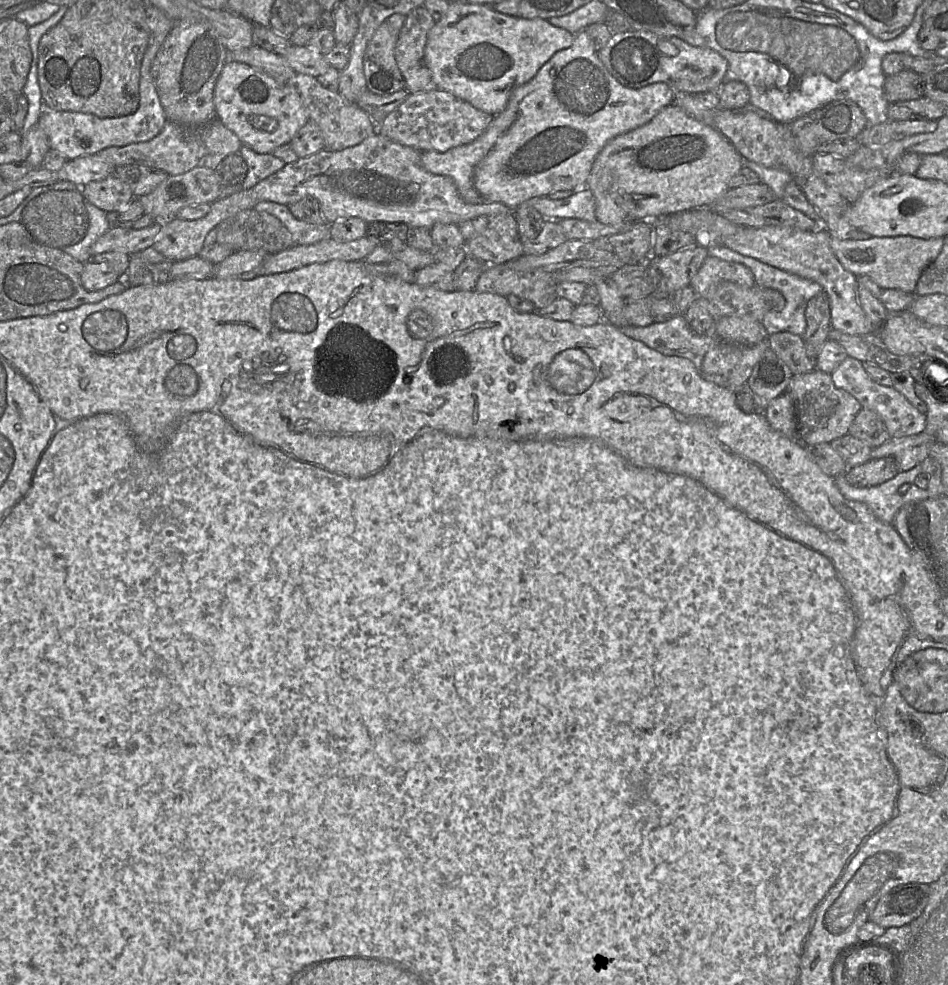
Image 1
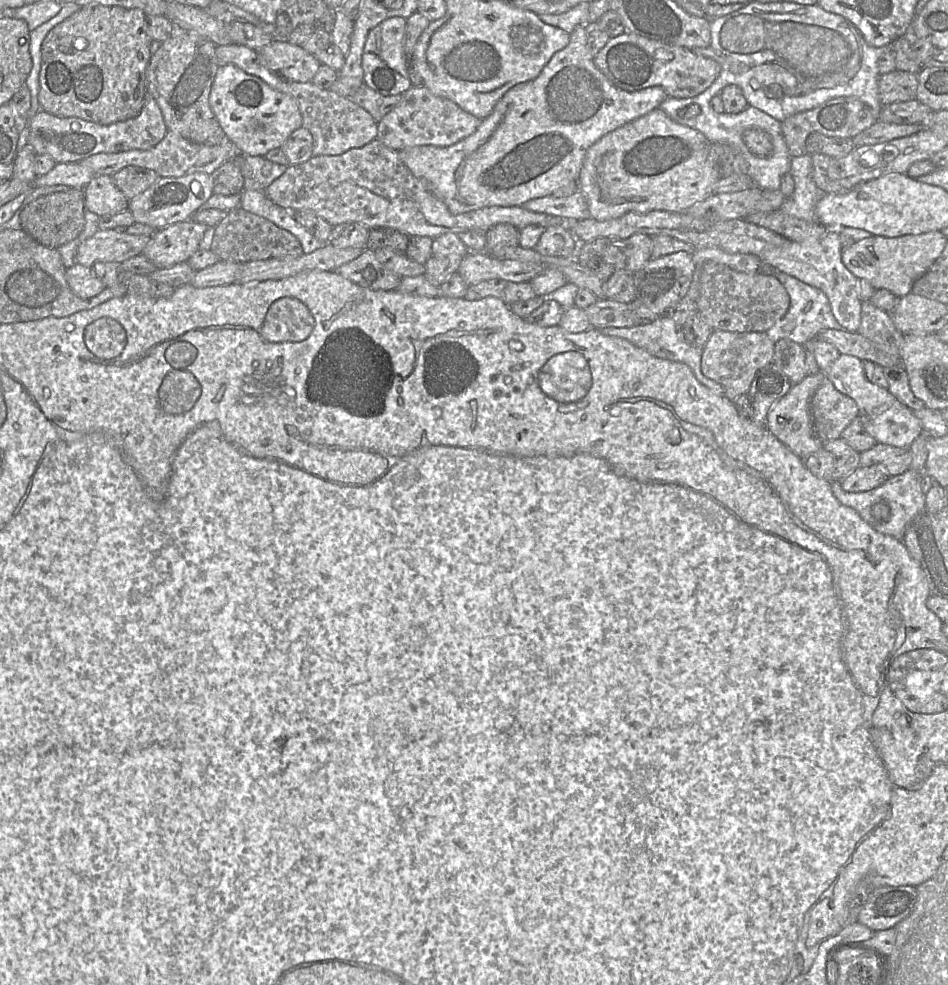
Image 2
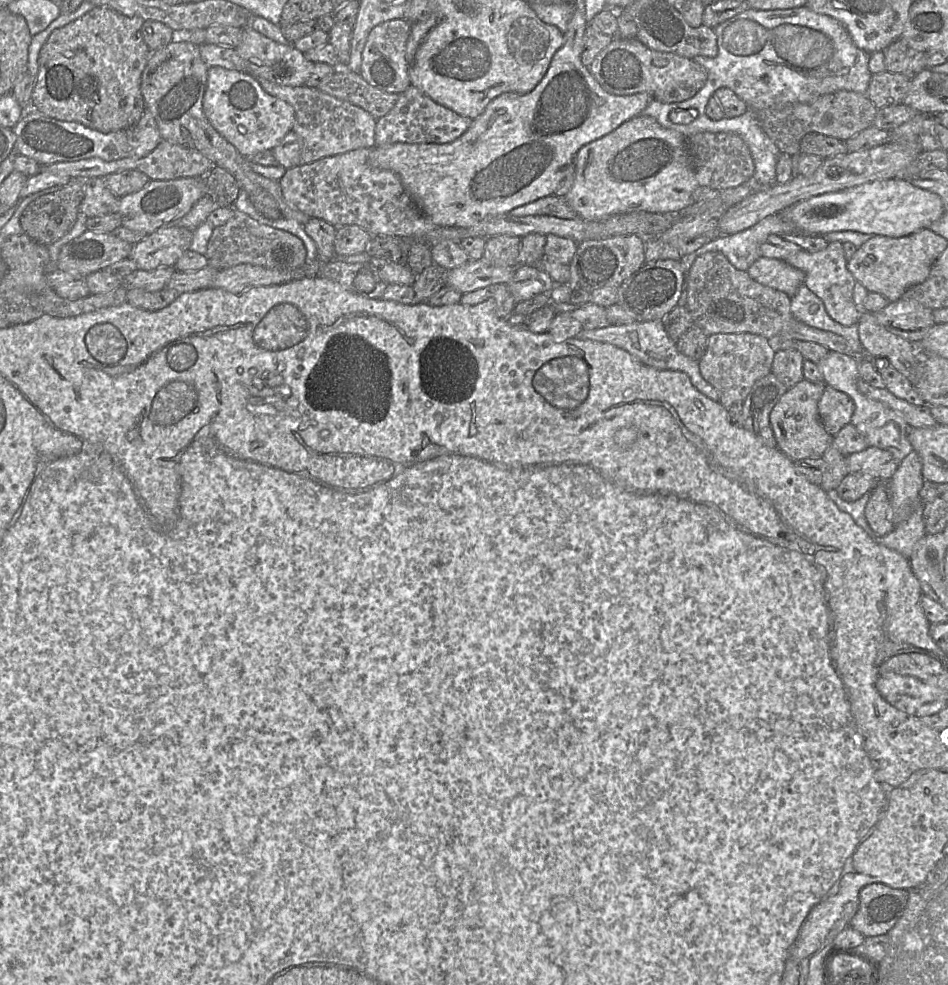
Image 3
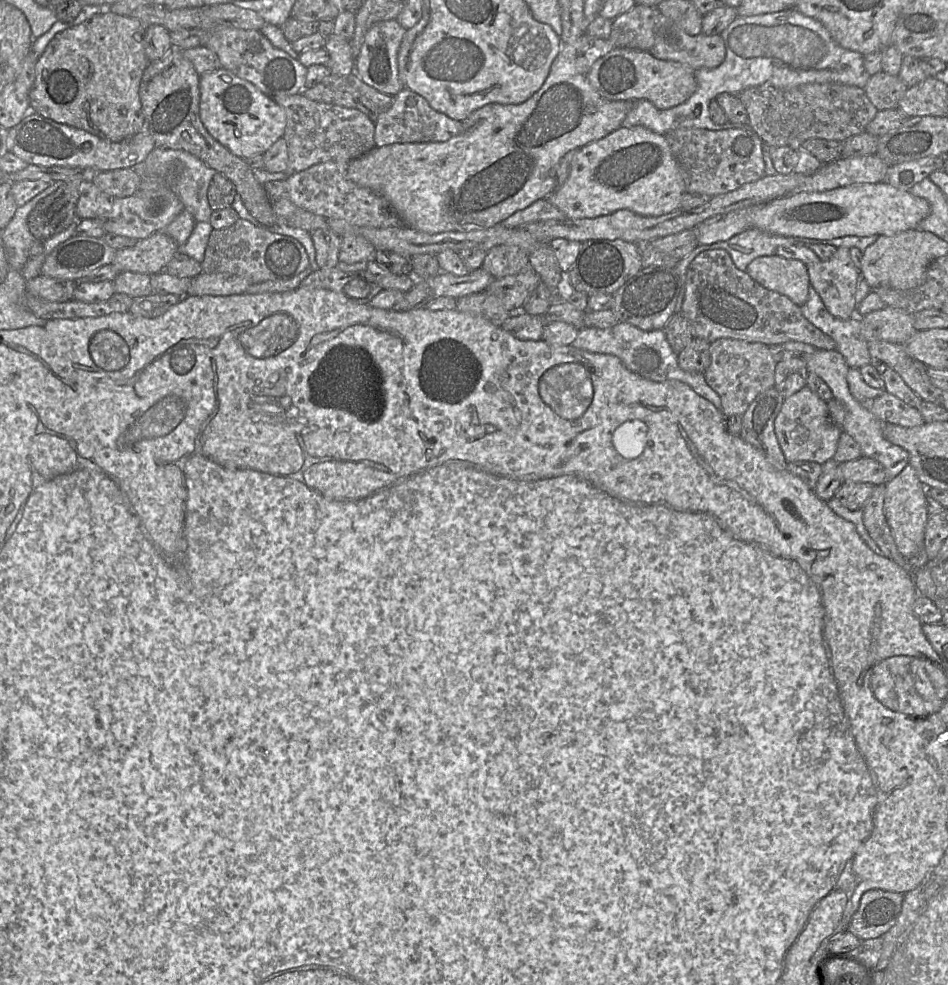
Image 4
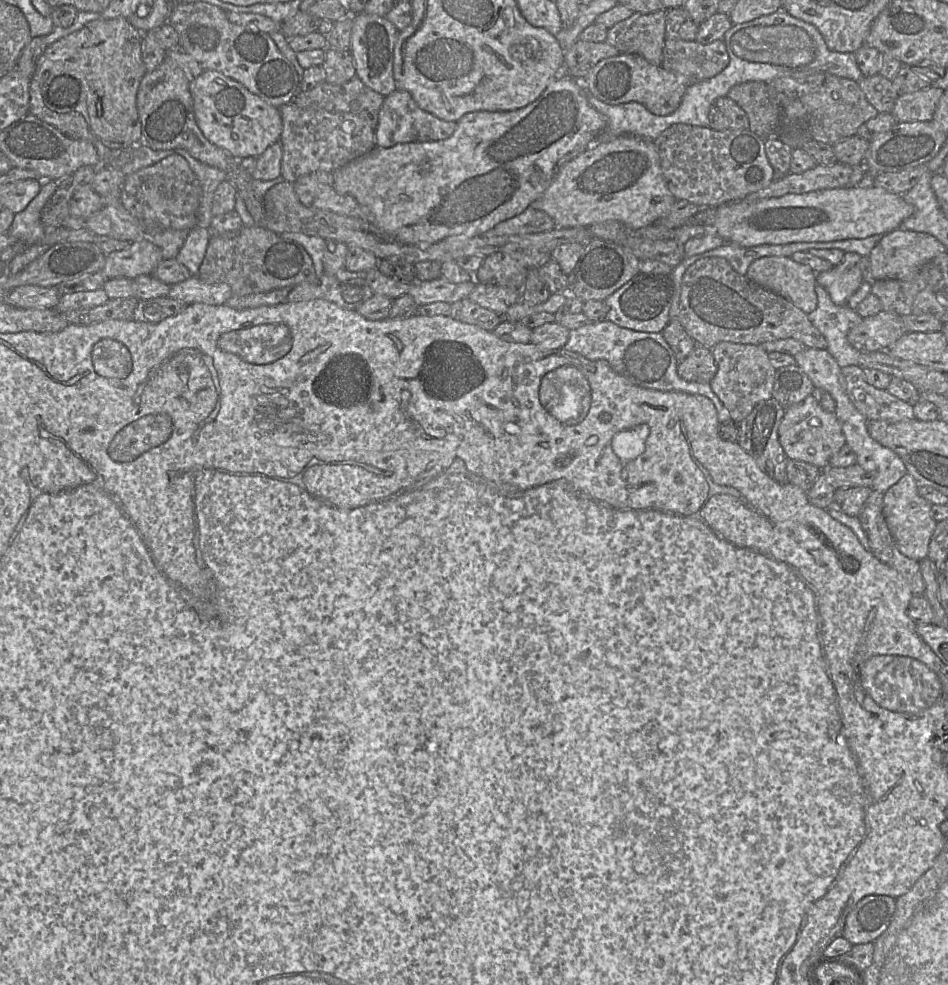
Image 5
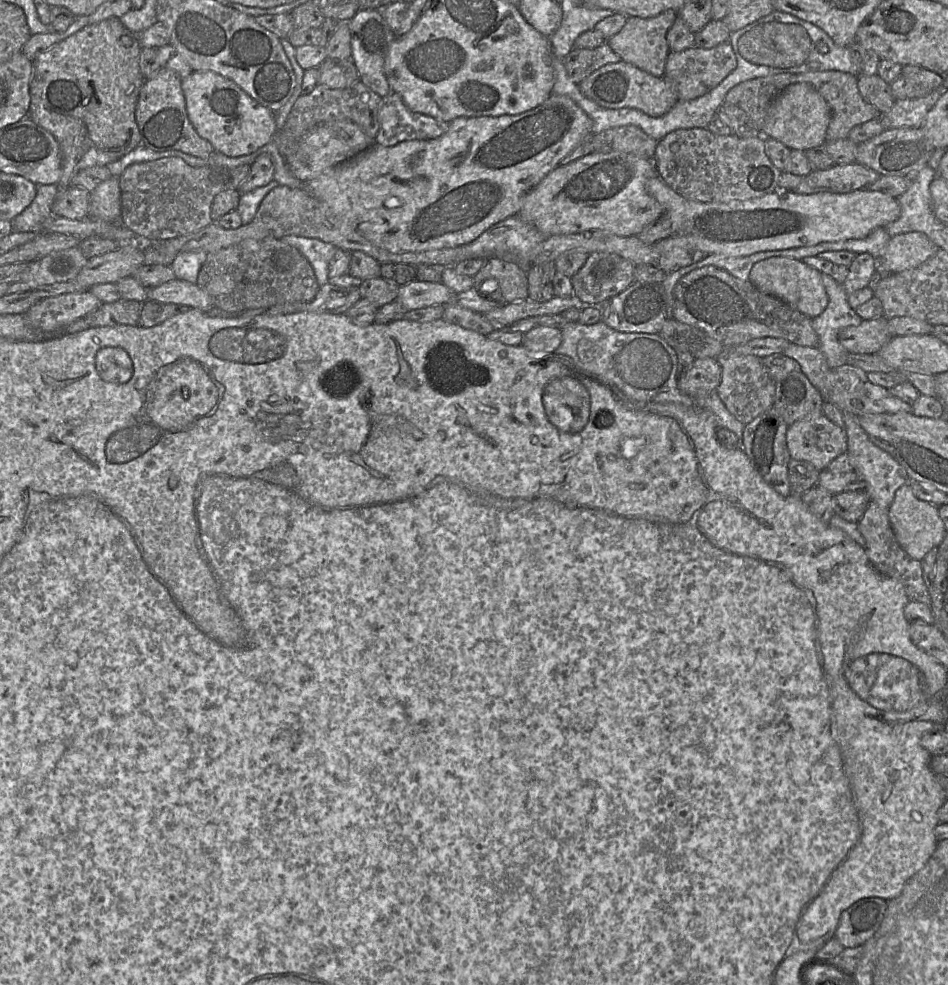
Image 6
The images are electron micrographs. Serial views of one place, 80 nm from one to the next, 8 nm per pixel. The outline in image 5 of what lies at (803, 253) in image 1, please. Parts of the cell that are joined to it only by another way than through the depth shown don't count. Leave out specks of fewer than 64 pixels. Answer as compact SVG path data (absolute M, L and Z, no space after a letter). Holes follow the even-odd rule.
M845 252L842 262L832 269L816 273L816 283L822 286L836 305L845 305L863 282L861 255Z

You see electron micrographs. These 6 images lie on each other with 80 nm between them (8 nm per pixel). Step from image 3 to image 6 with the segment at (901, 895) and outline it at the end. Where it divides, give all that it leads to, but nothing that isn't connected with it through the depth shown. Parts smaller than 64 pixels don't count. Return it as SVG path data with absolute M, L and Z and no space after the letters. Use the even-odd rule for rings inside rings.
M879 897L857 901L842 913L834 937L844 948L863 945L878 930L888 904L889 901Z

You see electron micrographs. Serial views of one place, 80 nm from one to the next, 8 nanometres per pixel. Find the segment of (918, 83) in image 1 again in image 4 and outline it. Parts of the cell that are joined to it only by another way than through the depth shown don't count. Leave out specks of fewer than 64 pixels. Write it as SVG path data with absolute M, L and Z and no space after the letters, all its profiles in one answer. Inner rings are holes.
M880 71L870 76L863 90L878 111L898 108L898 103L909 88L898 76Z

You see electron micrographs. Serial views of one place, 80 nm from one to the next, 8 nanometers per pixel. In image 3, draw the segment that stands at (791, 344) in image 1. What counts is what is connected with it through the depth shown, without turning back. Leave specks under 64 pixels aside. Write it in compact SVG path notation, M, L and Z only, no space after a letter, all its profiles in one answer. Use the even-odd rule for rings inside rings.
M796 348L775 351L771 372L787 389L804 379L804 358Z

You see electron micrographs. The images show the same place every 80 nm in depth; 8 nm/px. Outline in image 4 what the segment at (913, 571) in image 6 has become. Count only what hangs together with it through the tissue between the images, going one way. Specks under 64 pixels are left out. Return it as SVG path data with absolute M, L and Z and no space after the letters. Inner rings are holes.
M879 484L874 487L871 496L863 507L863 523L883 555L912 573L908 559L902 556L897 549L890 526L886 520L884 512L885 492L886 484Z

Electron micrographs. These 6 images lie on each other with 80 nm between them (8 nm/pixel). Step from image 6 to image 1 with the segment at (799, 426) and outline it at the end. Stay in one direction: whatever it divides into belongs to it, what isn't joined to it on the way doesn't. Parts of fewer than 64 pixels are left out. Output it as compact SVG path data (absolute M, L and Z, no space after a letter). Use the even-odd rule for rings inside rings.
M783 393L773 399L767 406L765 417L770 426L786 437L798 440L795 406L792 398Z

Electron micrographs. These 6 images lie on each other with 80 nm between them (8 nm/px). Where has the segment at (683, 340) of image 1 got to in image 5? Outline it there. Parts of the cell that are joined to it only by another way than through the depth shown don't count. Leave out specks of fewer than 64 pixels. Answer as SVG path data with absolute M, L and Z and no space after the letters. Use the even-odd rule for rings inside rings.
M603 319L571 329L569 339L563 348L576 352L589 360L605 360L616 373L637 386L659 391L678 391L702 395L711 400L715 408L718 409L715 401L719 398L709 383L686 381L678 375L678 362L674 352L660 332L636 331Z

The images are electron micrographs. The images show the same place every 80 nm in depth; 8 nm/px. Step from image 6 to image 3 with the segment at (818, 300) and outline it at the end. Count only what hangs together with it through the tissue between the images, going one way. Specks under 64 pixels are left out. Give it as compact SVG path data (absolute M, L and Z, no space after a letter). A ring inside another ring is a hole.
M760 257L747 270L752 279L792 297L804 284L803 271L789 265L782 259Z

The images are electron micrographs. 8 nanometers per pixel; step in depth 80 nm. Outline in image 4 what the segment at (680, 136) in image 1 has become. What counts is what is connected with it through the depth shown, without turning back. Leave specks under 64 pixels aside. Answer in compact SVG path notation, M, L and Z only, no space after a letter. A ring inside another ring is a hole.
M634 126L619 127L608 136L580 148L572 160L567 179L547 198L567 219L596 218L618 210L657 217L678 210L685 193L686 187L680 168L665 135L643 126Z

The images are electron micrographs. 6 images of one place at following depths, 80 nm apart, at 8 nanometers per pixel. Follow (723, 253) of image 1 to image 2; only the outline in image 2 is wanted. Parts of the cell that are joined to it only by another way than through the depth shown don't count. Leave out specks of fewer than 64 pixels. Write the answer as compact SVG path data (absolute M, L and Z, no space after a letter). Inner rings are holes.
M772 269L771 274L784 286L790 300L785 316L766 331L768 338L773 343L786 338L803 345L808 340L817 340L816 336L822 330L835 329L846 331L833 316L829 300L823 291L783 272Z

